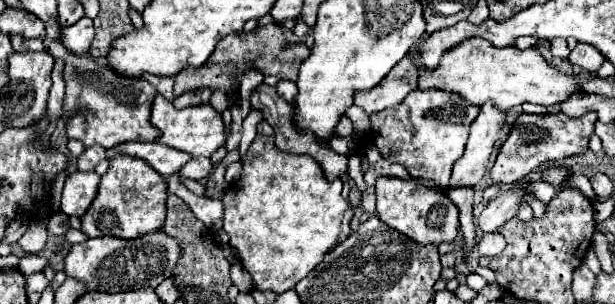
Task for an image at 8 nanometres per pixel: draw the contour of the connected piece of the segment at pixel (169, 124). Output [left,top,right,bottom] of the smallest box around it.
[152,95,226,157]

